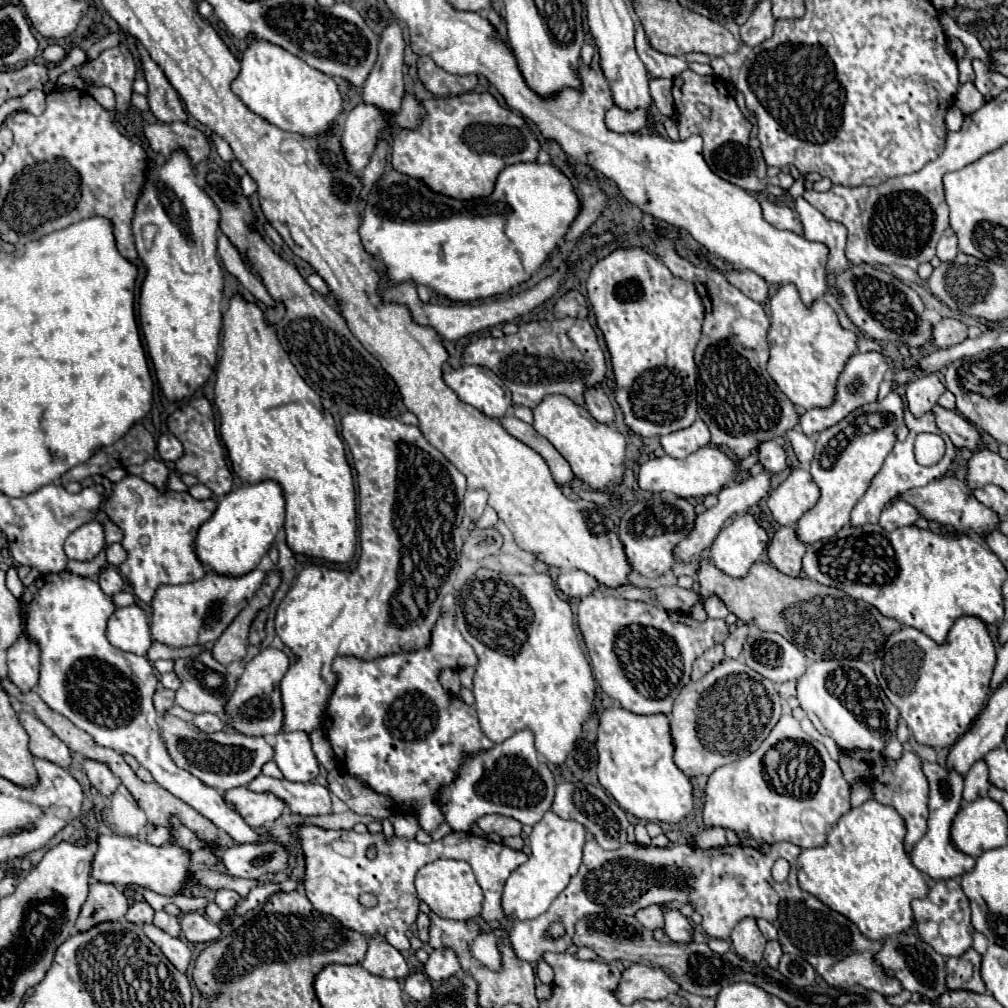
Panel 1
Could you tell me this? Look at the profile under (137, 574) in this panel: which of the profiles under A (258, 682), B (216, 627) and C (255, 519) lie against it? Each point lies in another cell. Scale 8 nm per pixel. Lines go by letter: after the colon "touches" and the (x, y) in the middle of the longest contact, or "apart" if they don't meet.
A: apart
B: touches (176, 584)
C: touches (196, 535)

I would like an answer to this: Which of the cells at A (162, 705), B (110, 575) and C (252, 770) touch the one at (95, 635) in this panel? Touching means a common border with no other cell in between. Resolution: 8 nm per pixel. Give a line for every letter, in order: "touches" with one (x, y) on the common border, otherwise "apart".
A: touches (153, 704)
B: touches (101, 588)
C: touches (180, 767)

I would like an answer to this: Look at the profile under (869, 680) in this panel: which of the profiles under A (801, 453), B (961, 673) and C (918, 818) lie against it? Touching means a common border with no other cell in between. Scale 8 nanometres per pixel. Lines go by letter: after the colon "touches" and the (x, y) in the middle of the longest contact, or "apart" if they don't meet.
A: apart
B: touches (887, 696)
C: touches (860, 747)

